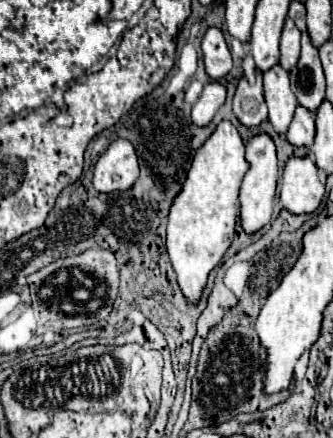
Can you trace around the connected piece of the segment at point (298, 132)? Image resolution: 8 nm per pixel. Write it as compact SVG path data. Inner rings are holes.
M298 105L296 113L294 113L294 119L292 119L292 123L290 123L288 131L286 131L286 139L296 147L300 147L300 145L310 147L312 141L314 141L314 133L316 133L314 113L308 111L306 107Z

